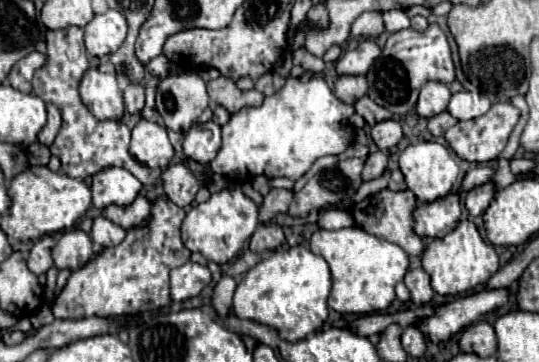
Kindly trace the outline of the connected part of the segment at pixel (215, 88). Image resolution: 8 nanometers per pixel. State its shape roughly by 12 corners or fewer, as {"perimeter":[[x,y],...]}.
{"perimeter":[[230,78],[208,82],[208,98],[230,114],[260,106],[258,90],[238,90]]}

